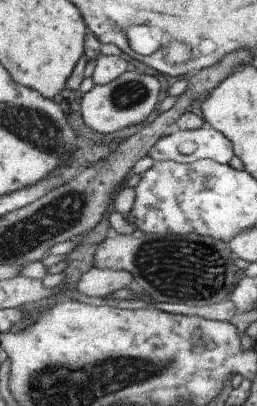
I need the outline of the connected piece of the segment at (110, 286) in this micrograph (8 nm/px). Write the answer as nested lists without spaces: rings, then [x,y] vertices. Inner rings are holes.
[[[92,267],[79,276],[75,286],[77,291],[88,297],[101,298],[106,294],[114,294],[116,290],[131,289],[134,283],[126,270]]]

